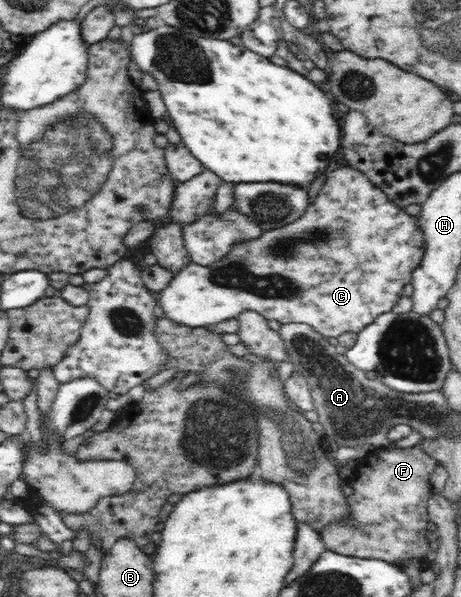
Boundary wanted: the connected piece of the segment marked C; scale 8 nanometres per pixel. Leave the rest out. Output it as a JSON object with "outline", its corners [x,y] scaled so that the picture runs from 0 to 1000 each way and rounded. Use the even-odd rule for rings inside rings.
{"outline":[[[753,276],[753,278],[742,278],[742,280],[735,280],[735,281],[731,281],[731,283],[725,283],[725,285],[720,285],[720,286],[716,286],[716,288],[711,288],[711,290],[709,290],[709,291],[707,291],[707,296],[705,296],[705,302],[703,302],[703,305],[701,305],[701,310],[698,310],[698,313],[696,313],[696,317],[694,317],[694,320],[692,320],[692,322],[690,322],[690,327],[688,327],[688,330],[685,330],[685,333],[683,333],[683,337],[681,337],[681,338],[677,338],[677,340],[675,340],[675,342],[672,342],[672,347],[666,347],[666,348],[664,348],[664,350],[662,350],[662,355],[659,355],[659,357],[657,357],[657,360],[655,360],[655,362],[651,362],[651,363],[649,363],[649,365],[646,365],[646,367],[640,367],[640,369],[638,369],[638,370],[631,370],[631,374],[629,374],[629,375],[627,375],[627,374],[618,374],[618,375],[612,375],[612,377],[610,377],[610,379],[603,379],[603,380],[601,380],[601,382],[590,382],[590,384],[579,384],[579,385],[570,385],[570,387],[568,387],[568,390],[566,390],[566,392],[564,392],[564,394],[562,394],[562,395],[555,395],[555,397],[553,397],[553,400],[538,400],[538,402],[512,402],[512,404],[510,404],[510,407],[508,407],[508,409],[503,409],[503,410],[501,410],[501,414],[499,414],[499,420],[495,420],[495,422],[490,422],[490,424],[488,424],[488,425],[486,425],[486,430],[482,430],[482,434],[477,434],[477,437],[469,437],[469,439],[464,439],[464,441],[458,441],[458,444],[456,444],[456,446],[443,446],[443,444],[427,444],[427,442],[425,442],[425,441],[416,441],[416,439],[412,439],[412,441],[410,441],[410,444],[408,444],[408,446],[403,446],[403,447],[401,447],[401,451],[395,451],[395,452],[393,452],[393,454],[390,454],[390,457],[386,457],[386,459],[382,459],[382,461],[380,461],[380,464],[377,464],[377,466],[375,466],[375,467],[373,467],[373,471],[369,471],[369,474],[367,474],[367,477],[364,477],[364,482],[362,482],[362,484],[356,484],[356,487],[351,487],[351,489],[349,489],[349,491],[347,491],[347,506],[345,506],[345,513],[347,513],[347,514],[351,514],[351,518],[354,518],[354,519],[356,519],[356,521],[360,521],[360,528],[364,528],[364,531],[369,531],[369,536],[371,536],[371,538],[377,538],[377,539],[382,539],[382,541],[384,541],[384,543],[390,543],[390,544],[403,544],[403,546],[406,546],[406,548],[410,548],[410,549],[447,549],[447,546],[451,546],[451,544],[456,544],[456,546],[464,546],[464,544],[469,544],[469,543],[477,543],[477,541],[479,541],[479,539],[482,539],[482,538],[497,538],[497,536],[503,536],[503,534],[510,534],[510,533],[512,533],[512,534],[514,534],[514,533],[516,533],[516,531],[518,531],[518,529],[516,529],[516,528],[521,528],[521,524],[525,524],[525,523],[529,523],[529,521],[553,521],[553,523],[555,523],[555,524],[562,524],[562,526],[564,526],[564,528],[566,528],[566,529],[568,529],[568,531],[573,531],[573,534],[577,534],[577,536],[579,536],[579,538],[581,538],[581,536],[592,536],[592,538],[599,538],[599,539],[605,539],[605,541],[607,541],[607,543],[610,543],[610,544],[612,544],[612,543],[625,543],[625,541],[633,541],[633,543],[638,543],[638,541],[642,541],[642,543],[646,543],[646,541],[651,541],[651,543],[662,543],[662,544],[668,544],[668,546],[670,546],[670,548],[677,548],[677,549],[679,549],[679,551],[681,551],[681,554],[685,554],[685,558],[690,558],[690,559],[694,559],[694,561],[698,561],[698,563],[703,563],[703,566],[707,566],[707,568],[714,568],[714,566],[733,566],[733,564],[735,564],[735,563],[738,563],[738,561],[744,561],[744,559],[746,559],[746,558],[757,558],[757,556],[761,556],[761,558],[768,558],[768,559],[772,559],[772,561],[774,561],[774,559],[777,559],[777,558],[779,558],[779,556],[781,556],[781,554],[785,554],[785,551],[792,551],[792,549],[794,549],[794,548],[796,548],[796,546],[798,546],[798,544],[805,544],[805,543],[807,543],[807,541],[811,541],[811,538],[813,538],[813,536],[816,536],[816,534],[818,534],[818,531],[820,531],[820,529],[824,529],[824,528],[826,528],[826,526],[831,526],[831,524],[837,524],[837,523],[846,523],[846,521],[850,521],[850,518],[852,518],[852,514],[855,514],[855,513],[857,513],[857,511],[859,511],[859,509],[861,509],[861,508],[863,508],[863,504],[866,504],[866,503],[868,503],[868,501],[870,501],[870,499],[872,499],[872,497],[874,497],[874,484],[876,484],[876,481],[881,481],[881,477],[885,477],[885,476],[887,476],[887,474],[894,474],[894,457],[896,457],[896,456],[898,456],[898,454],[900,454],[900,452],[902,452],[902,451],[905,451],[905,449],[907,449],[907,447],[909,447],[909,446],[911,446],[911,439],[915,439],[915,437],[918,437],[918,436],[920,436],[920,430],[922,430],[922,427],[920,427],[920,417],[922,417],[922,414],[920,414],[920,389],[915,389],[915,387],[911,387],[911,372],[907,372],[907,367],[905,367],[905,362],[902,362],[902,360],[892,360],[892,358],[889,358],[889,357],[885,357],[885,353],[883,353],[883,352],[881,352],[881,348],[879,348],[879,347],[870,347],[870,348],[868,348],[868,347],[863,347],[863,343],[859,343],[859,342],[855,342],[855,340],[850,340],[850,337],[846,337],[846,333],[842,333],[842,328],[839,328],[839,327],[837,327],[837,325],[835,325],[835,323],[833,323],[833,322],[831,322],[831,320],[829,320],[829,318],[826,318],[826,317],[824,317],[824,315],[822,315],[822,313],[816,313],[816,310],[809,310],[809,307],[807,307],[807,305],[803,305],[803,302],[800,302],[800,300],[798,300],[798,298],[796,298],[796,296],[794,296],[794,293],[792,293],[792,291],[790,291],[790,290],[785,290],[785,288],[783,288],[783,286],[781,286],[781,285],[772,285],[772,281],[766,281],[766,280],[764,280],[764,278],[759,278],[759,276]],[[842,387],[855,387],[855,394],[859,394],[859,400],[837,400],[837,397],[833,397],[833,394],[842,394]]]}

